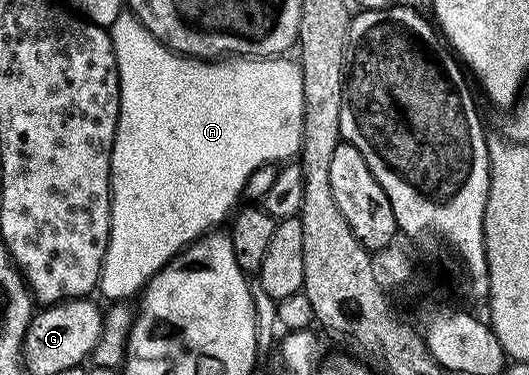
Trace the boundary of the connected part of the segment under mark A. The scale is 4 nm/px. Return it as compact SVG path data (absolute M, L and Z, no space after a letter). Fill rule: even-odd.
M132 16L116 18L113 25L108 27L108 31L109 38L113 42L113 51L117 57L117 71L121 81L121 114L117 117L117 135L113 141L113 165L111 167L113 215L109 225L109 243L105 253L105 263L101 269L99 290L100 293L105 293L109 300L129 300L129 297L133 293L134 297L149 279L154 278L169 263L171 258L181 253L186 246L197 241L202 234L210 233L214 228L220 227L221 221L225 217L225 221L230 217L231 211L238 205L237 197L239 199L242 197L245 181L249 179L251 172L270 164L284 163L292 154L294 157L300 151L305 97L303 96L301 63L294 59L292 62L289 56L271 58L237 56L232 60L191 58L163 45L138 18Z

